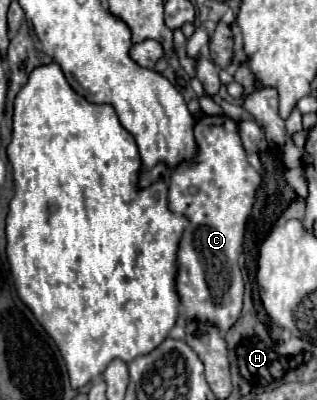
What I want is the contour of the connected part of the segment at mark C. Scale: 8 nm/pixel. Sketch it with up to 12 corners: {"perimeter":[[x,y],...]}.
{"perimeter":[[239,127],[169,177],[189,227],[177,291],[189,319],[227,331],[243,305],[245,223],[261,175]]}

